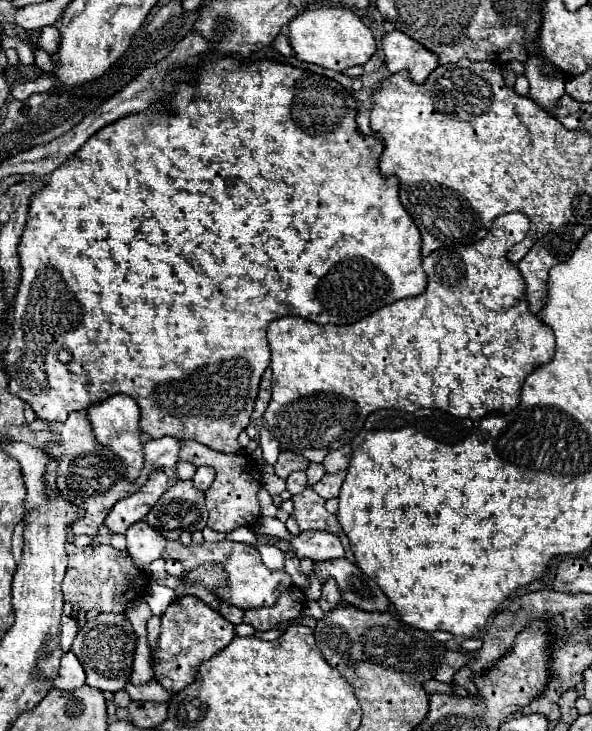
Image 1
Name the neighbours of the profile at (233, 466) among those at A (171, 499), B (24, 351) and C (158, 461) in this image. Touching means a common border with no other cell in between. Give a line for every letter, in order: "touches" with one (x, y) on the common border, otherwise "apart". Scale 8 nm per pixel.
A: touches (206, 508)
B: touches (211, 447)
C: touches (179, 450)

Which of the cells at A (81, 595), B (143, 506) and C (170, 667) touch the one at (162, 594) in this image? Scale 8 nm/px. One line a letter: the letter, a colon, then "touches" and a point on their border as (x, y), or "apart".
A: touches (147, 590)
B: apart
C: touches (169, 605)

